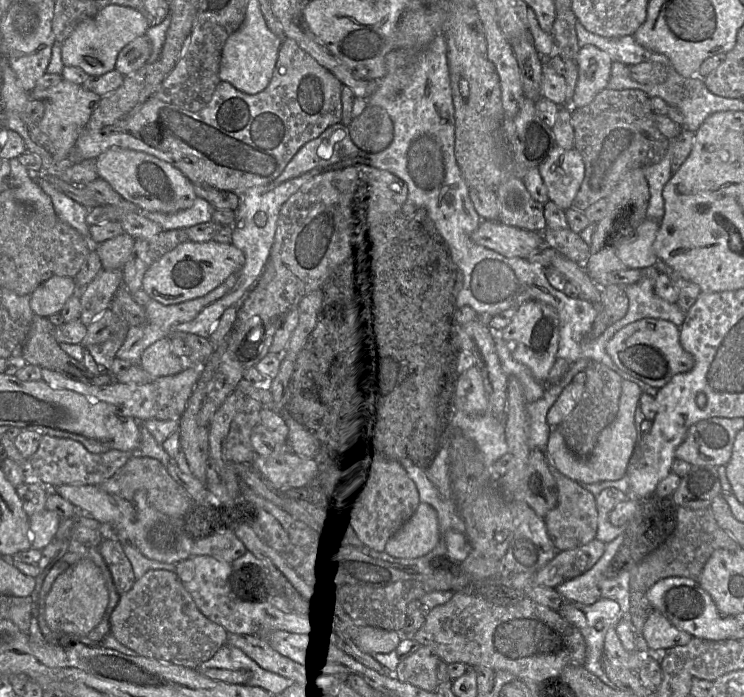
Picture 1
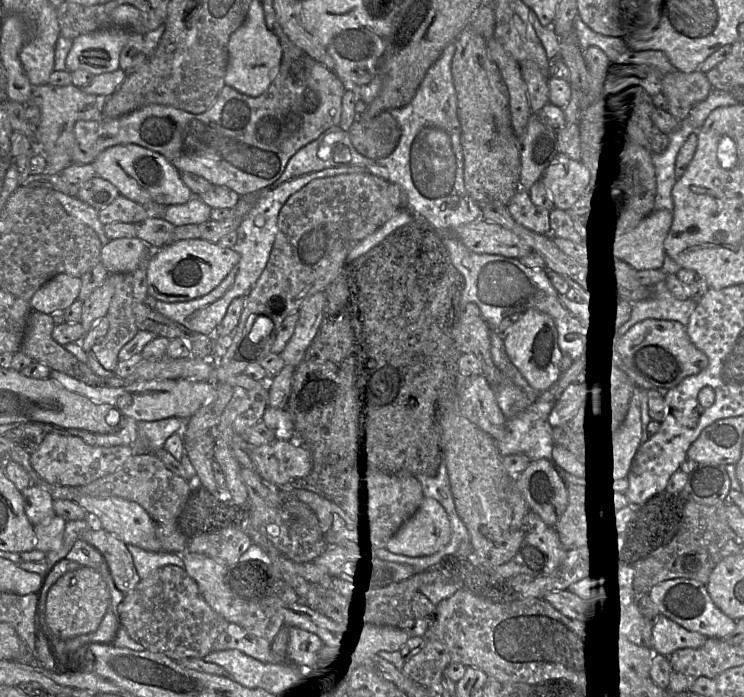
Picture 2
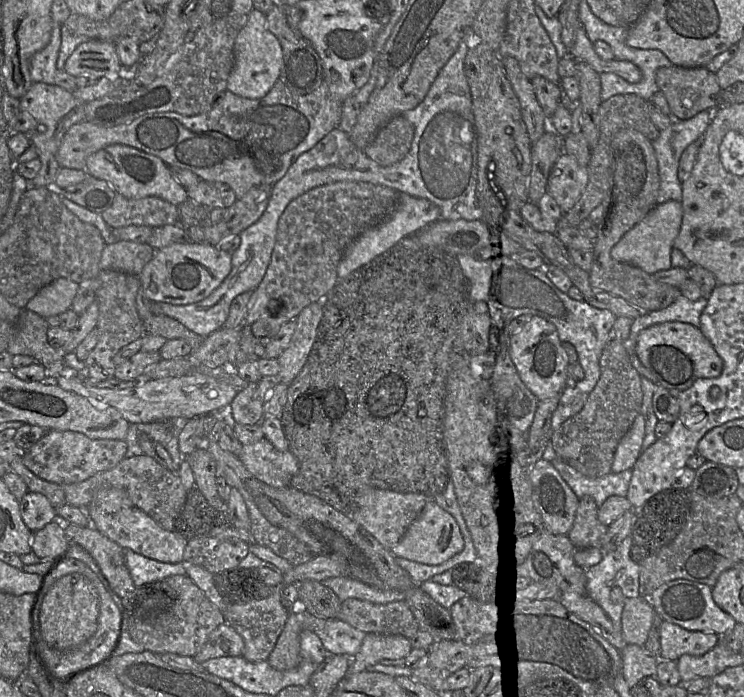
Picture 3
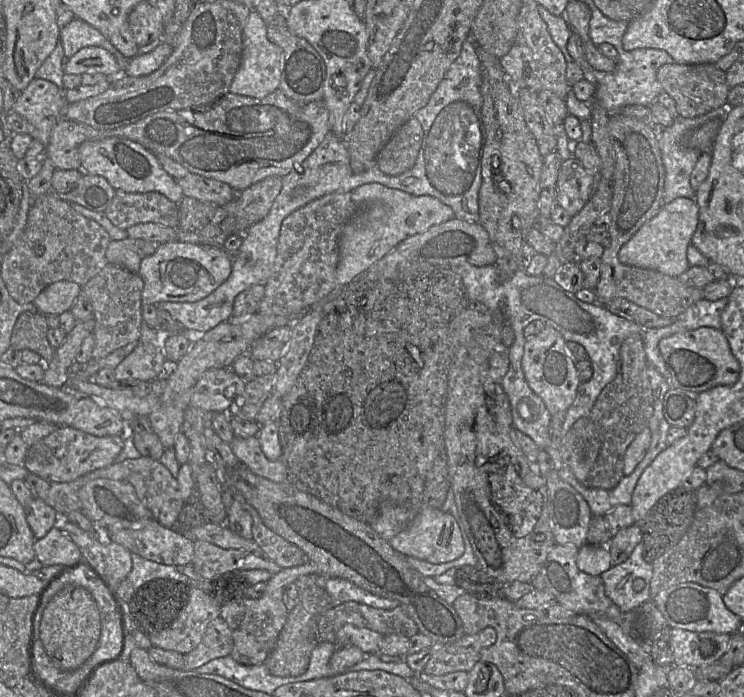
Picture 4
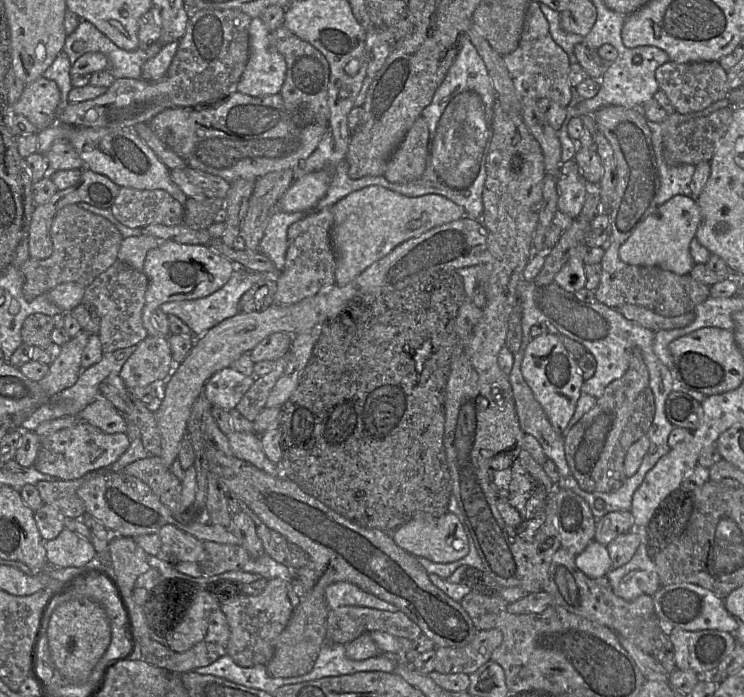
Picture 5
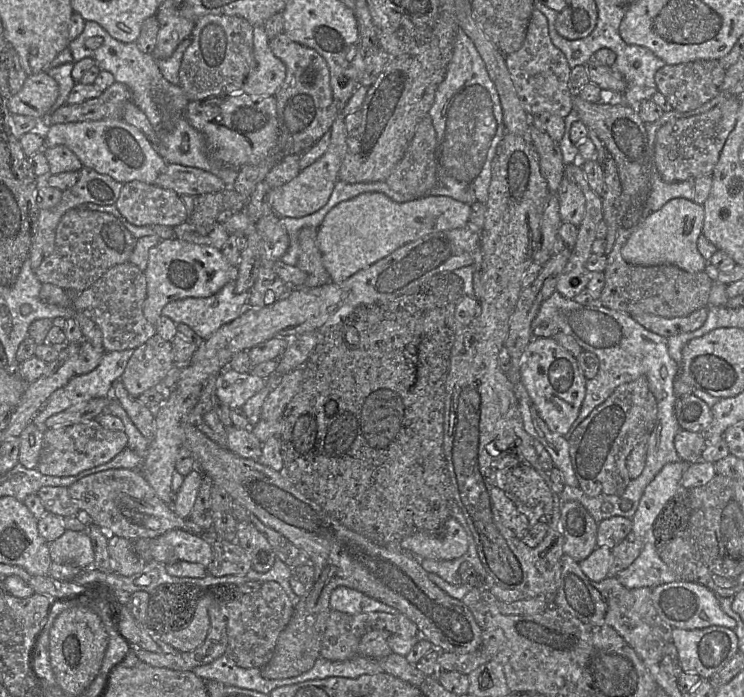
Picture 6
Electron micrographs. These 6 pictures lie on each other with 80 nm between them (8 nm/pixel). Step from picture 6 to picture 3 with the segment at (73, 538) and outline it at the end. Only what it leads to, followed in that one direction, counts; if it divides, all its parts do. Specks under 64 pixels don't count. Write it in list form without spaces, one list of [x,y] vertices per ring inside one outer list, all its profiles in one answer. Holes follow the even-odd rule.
[[[57,517],[44,528],[33,533],[32,552],[41,560],[58,560],[62,558],[71,545],[65,531],[64,523]]]

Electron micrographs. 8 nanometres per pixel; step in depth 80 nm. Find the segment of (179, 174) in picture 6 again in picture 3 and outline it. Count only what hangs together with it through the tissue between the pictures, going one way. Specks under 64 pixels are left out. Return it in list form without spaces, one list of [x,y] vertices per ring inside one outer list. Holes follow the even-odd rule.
[[[200,179],[195,186],[187,187],[186,191],[189,199],[209,209],[227,209],[237,200],[231,187],[222,182],[208,182]]]

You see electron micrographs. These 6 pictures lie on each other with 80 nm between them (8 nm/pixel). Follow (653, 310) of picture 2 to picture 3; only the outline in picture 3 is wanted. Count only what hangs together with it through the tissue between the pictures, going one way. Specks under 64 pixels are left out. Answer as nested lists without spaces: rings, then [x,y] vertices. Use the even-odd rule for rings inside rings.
[[[682,294],[668,307],[650,311],[634,319],[631,334],[629,337],[629,354],[630,349],[635,347],[638,334],[645,328],[665,322],[684,322],[690,323],[695,327],[700,327],[700,317],[707,305],[707,297],[701,297],[692,301]]]

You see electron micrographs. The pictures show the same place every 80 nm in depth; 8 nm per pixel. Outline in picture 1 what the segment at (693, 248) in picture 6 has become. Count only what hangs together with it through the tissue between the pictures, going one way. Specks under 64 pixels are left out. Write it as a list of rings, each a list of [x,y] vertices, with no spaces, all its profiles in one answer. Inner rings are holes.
[[[646,219],[631,237],[618,244],[617,256],[629,269],[648,269],[656,263],[653,244],[659,227],[659,222]]]

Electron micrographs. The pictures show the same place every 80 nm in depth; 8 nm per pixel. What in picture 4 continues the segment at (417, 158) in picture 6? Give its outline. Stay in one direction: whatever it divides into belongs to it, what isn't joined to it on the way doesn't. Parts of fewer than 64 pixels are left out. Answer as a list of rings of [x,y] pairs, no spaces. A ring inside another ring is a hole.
[[[411,118],[393,134],[377,155],[375,165],[386,175],[397,176],[416,163],[423,140],[420,122]]]

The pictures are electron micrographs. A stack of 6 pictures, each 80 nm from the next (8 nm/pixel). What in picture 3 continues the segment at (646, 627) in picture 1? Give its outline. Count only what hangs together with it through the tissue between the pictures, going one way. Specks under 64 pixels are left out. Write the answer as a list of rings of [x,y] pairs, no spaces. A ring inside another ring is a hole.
[[[668,621],[660,625],[660,659],[677,661],[682,655],[701,656],[720,642],[713,633],[691,631]]]

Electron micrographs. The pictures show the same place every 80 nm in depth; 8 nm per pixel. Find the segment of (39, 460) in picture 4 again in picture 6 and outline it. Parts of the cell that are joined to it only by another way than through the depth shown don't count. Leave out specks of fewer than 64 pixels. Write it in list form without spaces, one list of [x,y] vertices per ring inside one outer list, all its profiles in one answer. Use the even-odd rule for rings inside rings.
[[[97,420],[46,429],[37,470],[44,475],[68,477],[105,464],[128,445],[124,431],[108,430]]]

